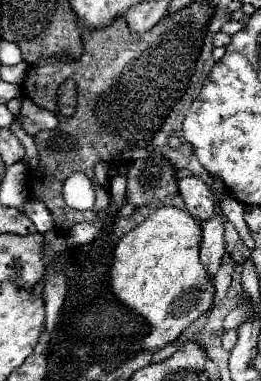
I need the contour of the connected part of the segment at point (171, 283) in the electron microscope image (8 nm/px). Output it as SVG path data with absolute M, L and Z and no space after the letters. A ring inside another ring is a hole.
M168 205L156 209L114 247L108 285L122 305L134 309L150 325L150 333L132 345L134 353L166 347L198 315L212 309L214 285L208 283L206 269L198 259L200 239L200 221Z

